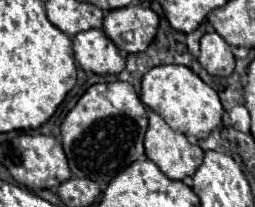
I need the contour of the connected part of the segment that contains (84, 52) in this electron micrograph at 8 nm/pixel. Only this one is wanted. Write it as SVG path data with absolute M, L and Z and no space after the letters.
M102 29L78 33L74 37L74 57L84 71L92 71L98 75L116 75L126 65L120 49L106 37Z

